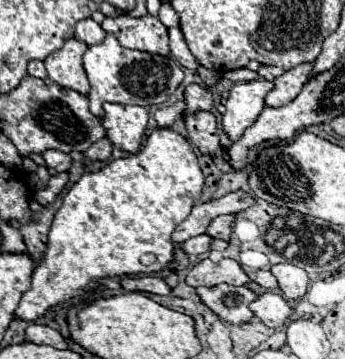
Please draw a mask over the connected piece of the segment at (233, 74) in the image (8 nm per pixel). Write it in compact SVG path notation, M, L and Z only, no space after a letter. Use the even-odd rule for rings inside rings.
M239 68L239 70L225 70L223 78L229 78L231 82L243 82L243 80L255 80L259 78L259 74L251 72L249 68Z

